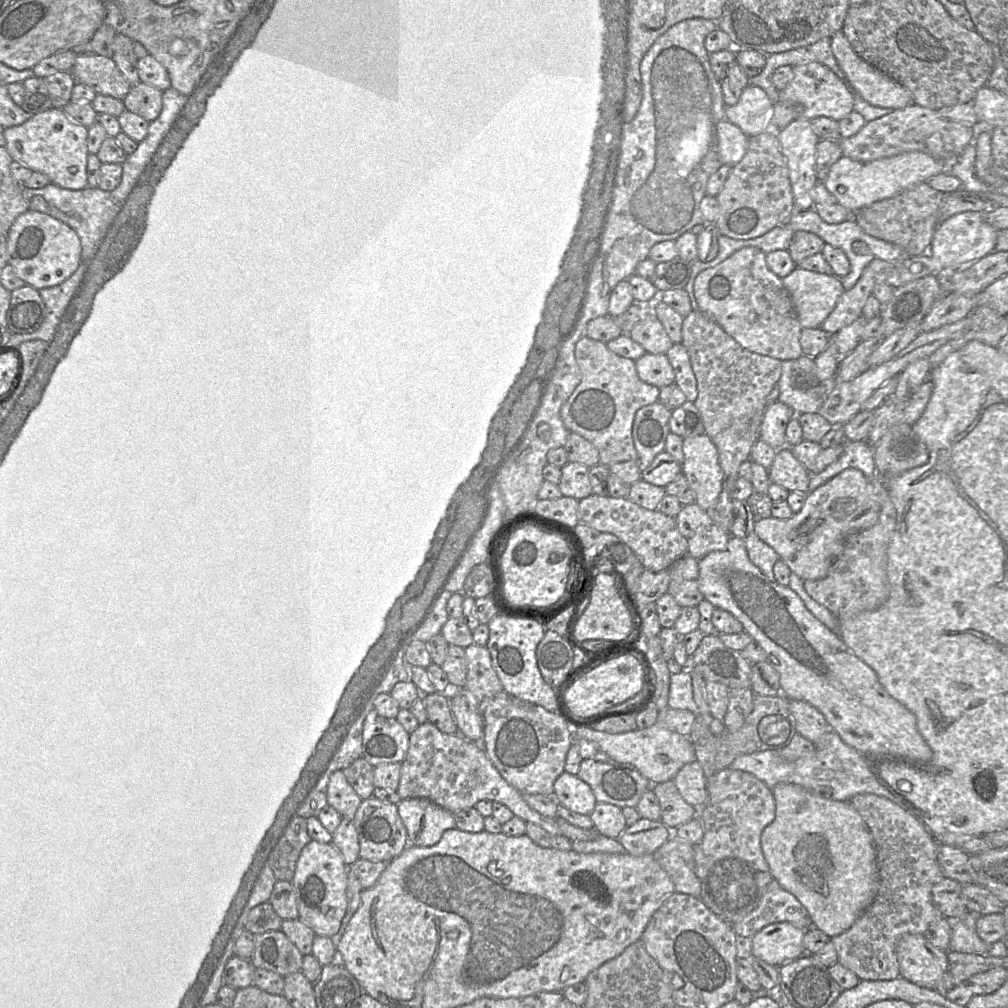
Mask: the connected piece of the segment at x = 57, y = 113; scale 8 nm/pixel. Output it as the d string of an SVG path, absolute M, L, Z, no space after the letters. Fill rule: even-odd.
M53 107L32 115L21 125L4 129L5 148L14 161L46 175L51 183L71 190L88 187L87 135L88 128L72 121L63 109Z

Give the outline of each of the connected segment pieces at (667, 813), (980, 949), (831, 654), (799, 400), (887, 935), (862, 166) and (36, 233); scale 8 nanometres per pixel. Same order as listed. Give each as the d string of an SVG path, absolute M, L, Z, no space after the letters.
M673 780L653 784L650 789L659 801L660 821L665 826L677 828L697 817L698 809L682 798Z
M968 912L962 918L953 922L950 951L980 955L991 952L991 946L984 942L976 932L978 916L983 915Z
M729 537L727 547L722 551L713 551L699 560L699 574L697 583L704 599L709 601L715 608L731 613L743 625L743 632L748 633L765 651L766 661L778 672L781 694L790 700L800 700L809 703L819 710L825 717L830 730L837 733L844 743L868 759L875 761L880 759L898 759L914 764L924 765L931 761L933 752L925 742L917 729L916 717L905 706L892 698L878 680L875 671L859 659L843 642L837 632L830 630L819 621L805 606L802 599L788 586L782 586L771 582L749 559L745 539Z
M781 373L778 381L778 401L792 408L796 415L818 413L835 385L834 380L828 380L820 382L816 387L794 388L784 382Z
M859 794L850 801L866 823L873 838L879 875L879 888L872 904L854 924L842 934L832 937L837 952L837 962L852 971L860 980L894 980L900 970L896 956L896 945L904 934L924 934L929 924L940 916L936 908L932 889L944 879L937 859L937 842L923 824L896 803L874 794Z
M920 151L905 152L867 163L857 162L842 155L831 166L824 185L840 205L855 213L877 201L894 197L919 183L927 182L933 176L946 172L951 162L953 161L935 159Z
M28 210L16 218L7 238L8 264L26 285L37 290L64 282L81 262L77 233L62 221L45 213Z

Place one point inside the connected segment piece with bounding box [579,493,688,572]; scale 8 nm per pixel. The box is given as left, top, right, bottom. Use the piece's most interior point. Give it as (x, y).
(654, 538)

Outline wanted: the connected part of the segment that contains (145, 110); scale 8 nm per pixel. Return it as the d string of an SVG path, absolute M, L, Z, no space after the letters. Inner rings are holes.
M139 82L132 86L123 99L125 109L143 117L148 122L155 120L162 109L162 91Z

